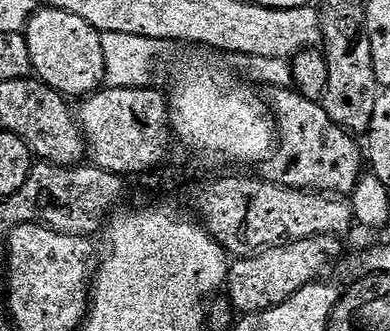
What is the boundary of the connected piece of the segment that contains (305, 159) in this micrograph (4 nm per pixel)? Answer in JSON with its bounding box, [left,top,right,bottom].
[261,89,364,195]

